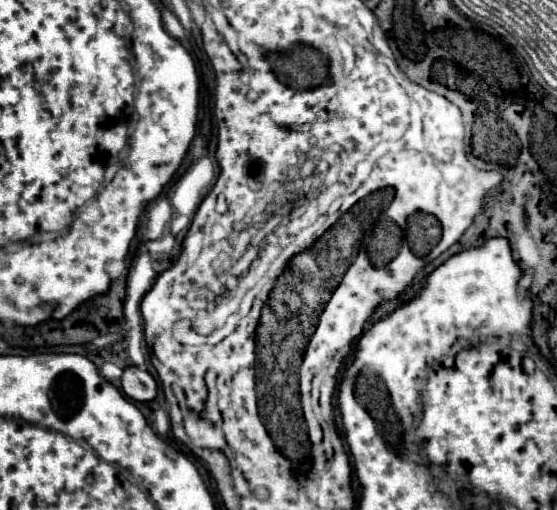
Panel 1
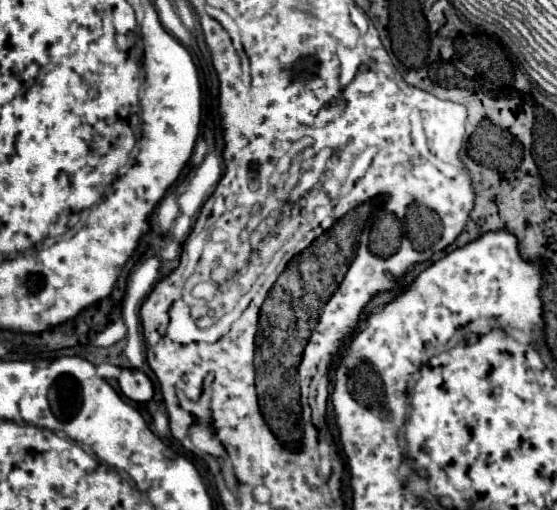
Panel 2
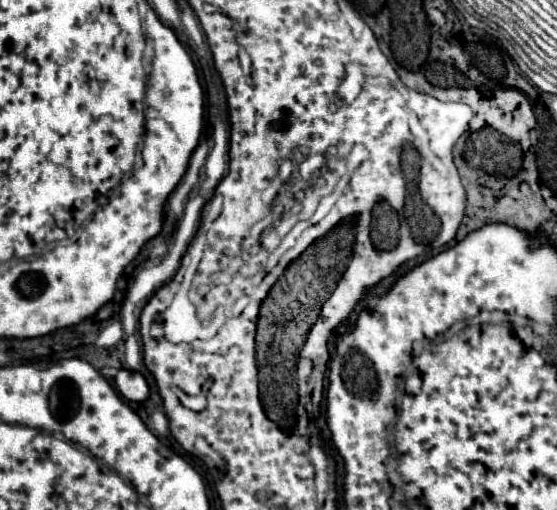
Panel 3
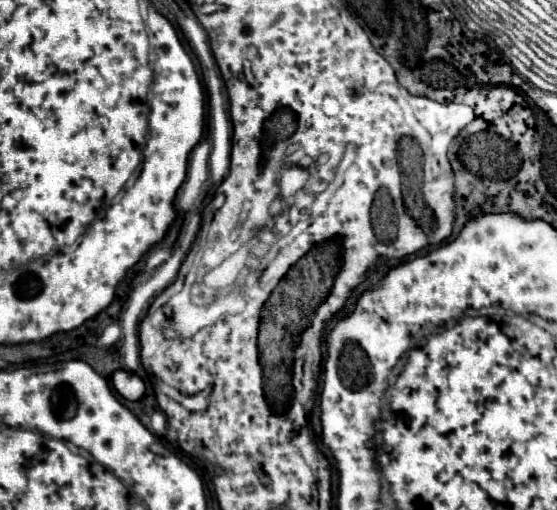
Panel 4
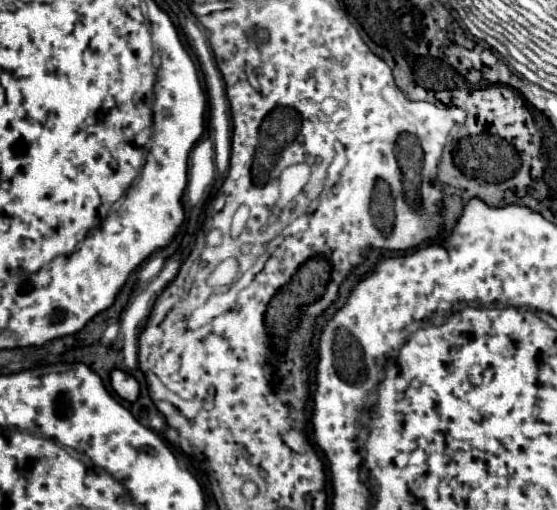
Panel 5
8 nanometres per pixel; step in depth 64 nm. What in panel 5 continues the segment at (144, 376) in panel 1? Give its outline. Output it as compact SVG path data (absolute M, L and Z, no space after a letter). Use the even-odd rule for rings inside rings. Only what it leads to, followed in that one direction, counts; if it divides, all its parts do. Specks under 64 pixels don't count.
M112 370L110 384L112 384L114 392L120 398L128 400L128 402L134 402L140 396L140 384L138 384L138 380L134 376L130 376L128 372L124 372L124 370Z

